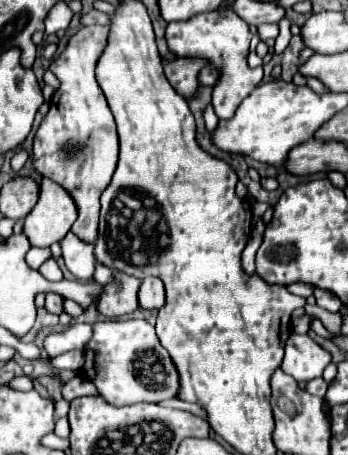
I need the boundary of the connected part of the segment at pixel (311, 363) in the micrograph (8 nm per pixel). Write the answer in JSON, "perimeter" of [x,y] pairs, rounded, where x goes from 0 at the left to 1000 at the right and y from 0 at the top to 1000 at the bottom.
{"perimeter":[[[836,734],[819,756],[819,787],[807,813],[842,826],[859,844],[917,831],[934,804],[951,796],[951,778],[899,752],[882,734]]]}

